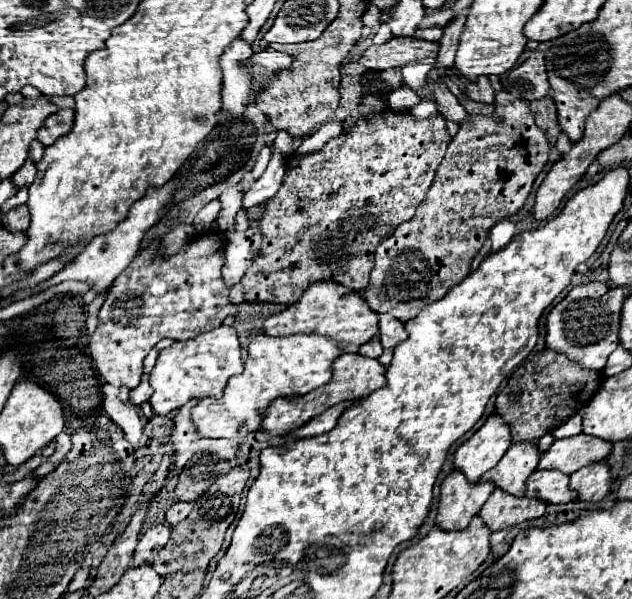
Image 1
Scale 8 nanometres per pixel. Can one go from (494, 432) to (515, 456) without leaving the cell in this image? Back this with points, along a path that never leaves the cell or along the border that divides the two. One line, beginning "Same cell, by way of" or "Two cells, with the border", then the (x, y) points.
Two cells, with the border (482, 481), (483, 476), (490, 469), (496, 467), (498, 461), (511, 447), (511, 444)

